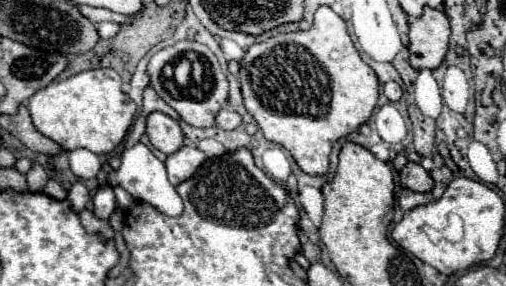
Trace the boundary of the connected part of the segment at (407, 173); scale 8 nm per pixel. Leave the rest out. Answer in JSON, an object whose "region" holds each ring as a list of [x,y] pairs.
{"region":[[[407,162],[407,166],[399,172],[399,182],[403,188],[413,190],[413,192],[429,192],[433,188],[433,178],[429,176],[429,172],[423,170],[423,166]]]}

